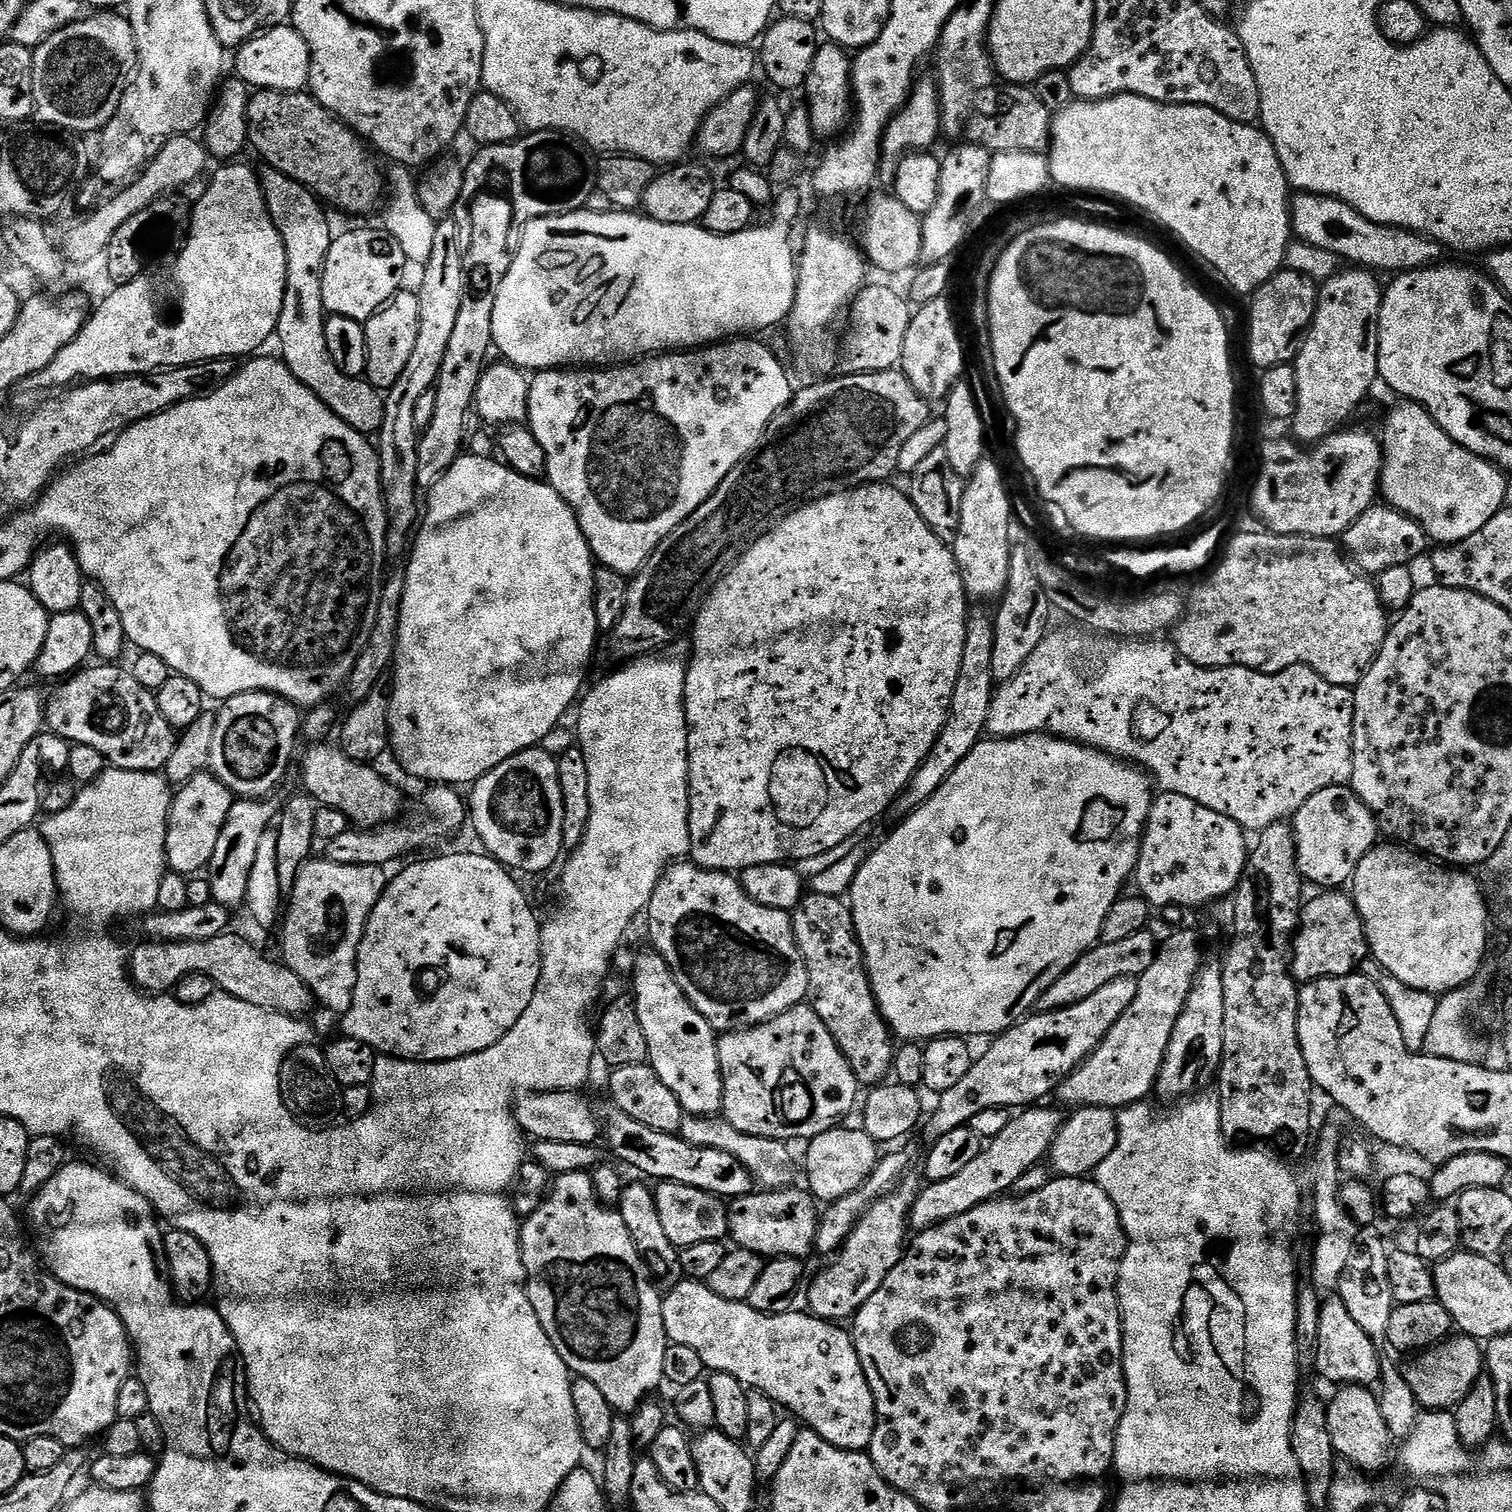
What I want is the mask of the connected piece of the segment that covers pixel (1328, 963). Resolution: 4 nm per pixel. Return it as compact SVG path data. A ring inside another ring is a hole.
M1324 890L1307 901L1303 905L1300 914L1300 928L1296 931L1294 951L1292 954L1292 975L1300 982L1311 982L1330 978L1331 976L1350 976L1361 967L1364 960L1369 959L1368 939L1364 923L1356 903L1352 901L1351 895L1344 890Z

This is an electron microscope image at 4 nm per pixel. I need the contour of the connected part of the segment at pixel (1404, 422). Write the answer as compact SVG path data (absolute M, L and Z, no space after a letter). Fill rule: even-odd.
M1400 402L1397 408L1389 410L1384 420L1382 447L1384 469L1380 471L1379 495L1383 503L1417 520L1429 541L1437 545L1457 544L1470 538L1470 534L1478 534L1478 530L1482 530L1482 526L1505 507L1504 495L1509 483L1505 473L1450 439L1421 404Z

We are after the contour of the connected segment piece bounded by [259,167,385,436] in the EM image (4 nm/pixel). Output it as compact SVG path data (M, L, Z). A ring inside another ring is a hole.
M265 167L259 177L268 213L286 250L286 294L276 327L282 342L281 360L332 413L342 418L344 424L364 435L373 435L380 430L385 418L381 391L367 379L342 374L326 350L327 317L322 302L322 274L334 239L327 209L308 188L280 171Z

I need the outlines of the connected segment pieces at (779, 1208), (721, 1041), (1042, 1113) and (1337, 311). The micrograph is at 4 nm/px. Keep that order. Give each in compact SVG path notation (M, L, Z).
M801 1188L753 1190L749 1196L735 1197L728 1204L728 1236L731 1243L762 1258L808 1258L808 1255L813 1255L821 1213L818 1208L816 1212L818 1204L812 1193Z
M807 1002L764 1024L723 1033L716 1041L716 1049L724 1079L722 1116L730 1126L734 1126L734 1130L742 1130L742 1134L785 1142L812 1141L832 1128L841 1127L856 1104L856 1095L862 1091L850 1062L846 1062L838 1042L834 1042L830 1030L826 1030L826 1022L814 1014Z
M1032 1106L1021 1111L1012 1119L1010 1126L1002 1130L1002 1134L981 1147L978 1158L974 1158L974 1162L967 1164L960 1173L942 1178L942 1182L931 1182L928 1188L921 1187L912 1207L911 1227L916 1230L933 1228L935 1224L958 1218L958 1214L966 1214L966 1210L974 1210L974 1206L985 1204L987 1200L1011 1193L1018 1178L1051 1153L1054 1138L1060 1132L1062 1116L1052 1108L1040 1107L1044 1106Z
M1352 266L1347 269L1337 271L1335 276L1323 281L1319 285L1320 297L1316 303L1316 313L1312 319L1312 327L1308 330L1308 335L1304 337L1303 344L1300 345L1300 352L1296 355L1294 367L1296 370L1296 381L1298 382L1298 398L1296 399L1296 409L1290 421L1292 427L1291 435L1295 437L1301 445L1311 446L1326 436L1333 436L1335 432L1341 431L1345 427L1344 424L1356 412L1356 407L1363 402L1368 396L1368 391L1371 390L1375 384L1378 384L1378 377L1380 371L1378 370L1378 330L1380 329L1380 307L1384 301L1384 293L1382 291L1382 284L1379 284L1377 273L1359 266Z

